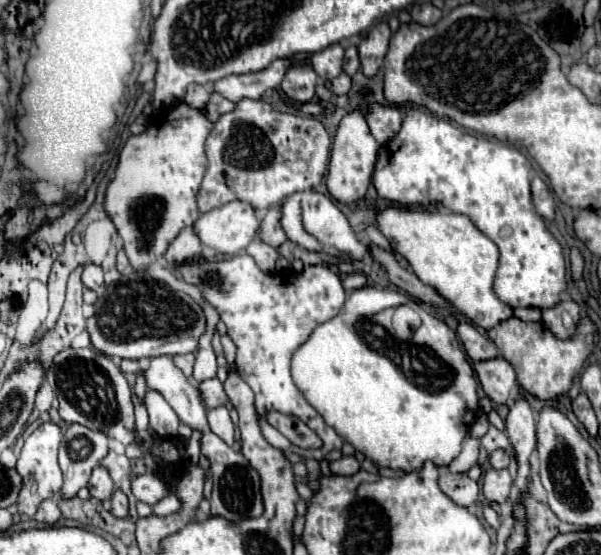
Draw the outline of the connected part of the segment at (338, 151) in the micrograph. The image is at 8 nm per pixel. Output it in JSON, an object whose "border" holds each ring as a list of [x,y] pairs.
{"border":[[[357,109],[341,119],[341,125],[337,129],[333,149],[331,149],[331,161],[329,161],[329,175],[327,175],[327,189],[333,199],[341,203],[353,203],[359,199],[365,199],[365,193],[371,184],[373,167],[377,161],[379,143],[373,139],[369,125],[363,117],[363,111]]]}

